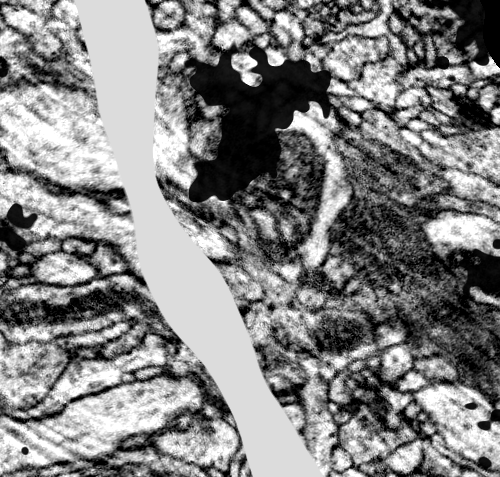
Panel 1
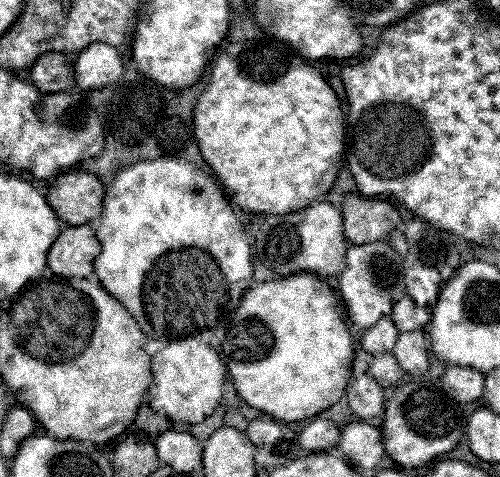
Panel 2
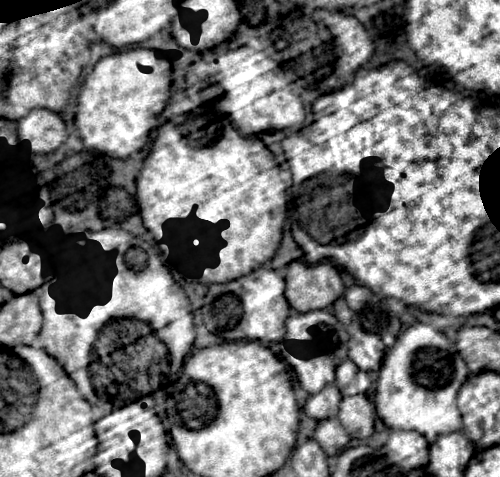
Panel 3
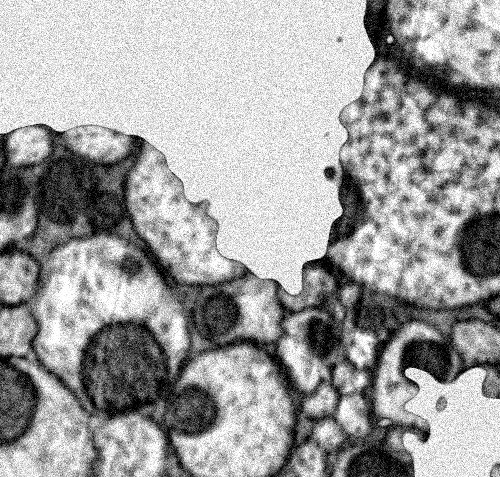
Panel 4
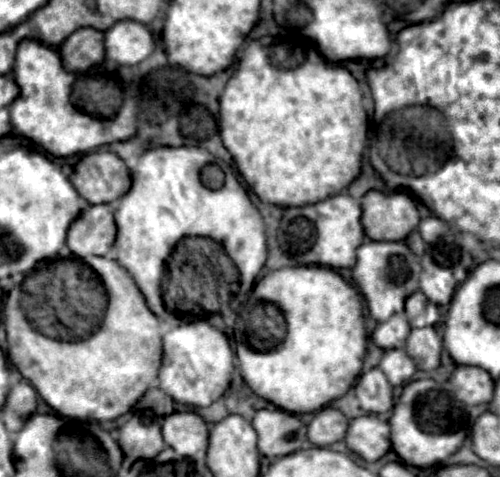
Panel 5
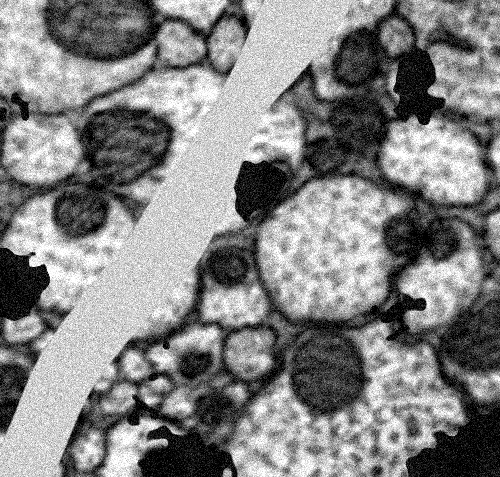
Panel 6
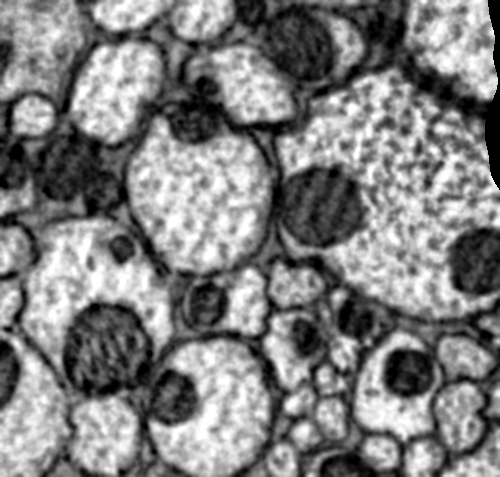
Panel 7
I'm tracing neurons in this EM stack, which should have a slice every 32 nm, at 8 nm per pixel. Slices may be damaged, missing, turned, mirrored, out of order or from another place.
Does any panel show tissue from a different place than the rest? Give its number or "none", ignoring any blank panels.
1

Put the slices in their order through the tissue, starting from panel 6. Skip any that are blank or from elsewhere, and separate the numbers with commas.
6, 5, 3, 7, 4, 2

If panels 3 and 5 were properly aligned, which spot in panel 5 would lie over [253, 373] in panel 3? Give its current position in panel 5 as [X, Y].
[322, 298]

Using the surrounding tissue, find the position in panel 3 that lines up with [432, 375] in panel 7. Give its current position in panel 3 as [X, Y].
[454, 369]

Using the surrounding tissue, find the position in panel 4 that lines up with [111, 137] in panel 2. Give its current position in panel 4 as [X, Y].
[42, 215]

